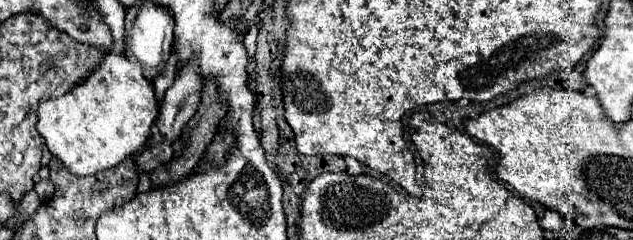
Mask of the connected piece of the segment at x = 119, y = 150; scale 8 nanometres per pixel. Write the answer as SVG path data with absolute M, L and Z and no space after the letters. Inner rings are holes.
M107 54L103 64L97 70L93 70L87 82L73 88L65 96L39 104L37 132L45 138L49 152L55 158L59 158L69 172L77 176L89 176L121 164L127 156L143 152L149 144L151 128L157 122L157 116L159 116L159 100L155 98L153 84L143 76L141 64L125 56Z

